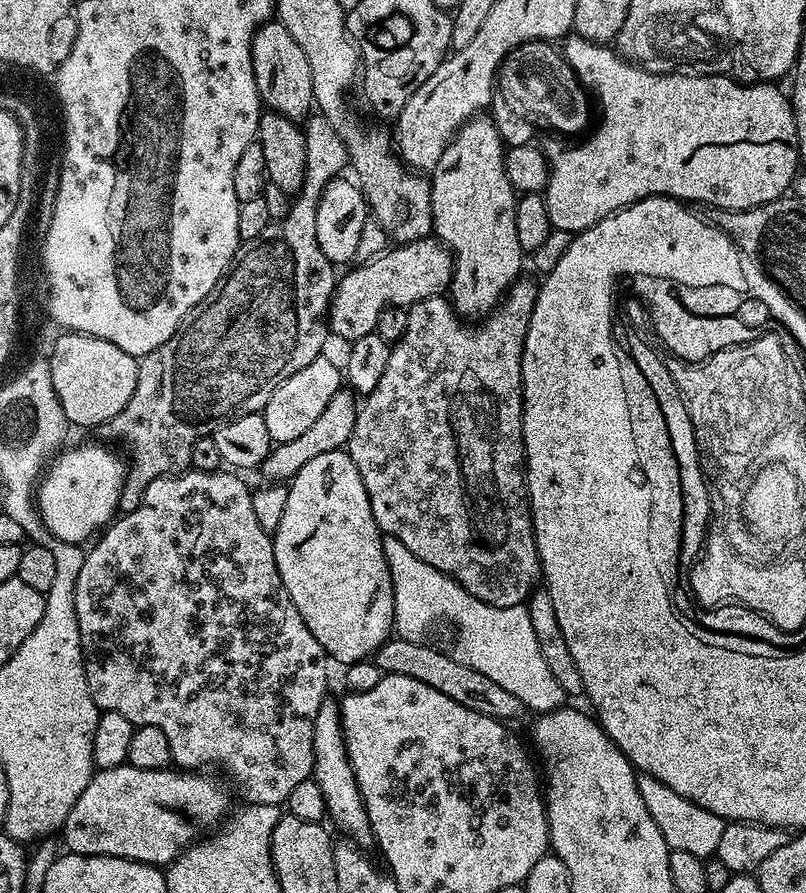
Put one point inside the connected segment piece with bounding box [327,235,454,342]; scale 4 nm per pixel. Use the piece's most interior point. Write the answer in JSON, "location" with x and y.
{"location":[404,274]}

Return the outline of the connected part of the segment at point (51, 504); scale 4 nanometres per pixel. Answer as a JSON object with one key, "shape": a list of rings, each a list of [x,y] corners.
{"shape":[[[84,444],[61,454],[47,465],[35,489],[34,504],[47,535],[62,542],[83,545],[84,540],[91,541],[117,515],[126,464],[114,451],[100,444]]]}

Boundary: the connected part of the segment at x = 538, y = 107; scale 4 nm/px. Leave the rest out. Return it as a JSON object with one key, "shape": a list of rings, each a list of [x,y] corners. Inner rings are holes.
{"shape":[[[528,41],[515,48],[500,65],[497,87],[508,112],[534,120],[542,118],[550,127],[566,134],[589,127],[589,95],[559,49],[549,41]]]}

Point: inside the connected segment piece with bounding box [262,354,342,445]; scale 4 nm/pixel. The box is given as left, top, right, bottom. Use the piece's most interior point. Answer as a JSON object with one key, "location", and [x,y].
{"location":[293,408]}

